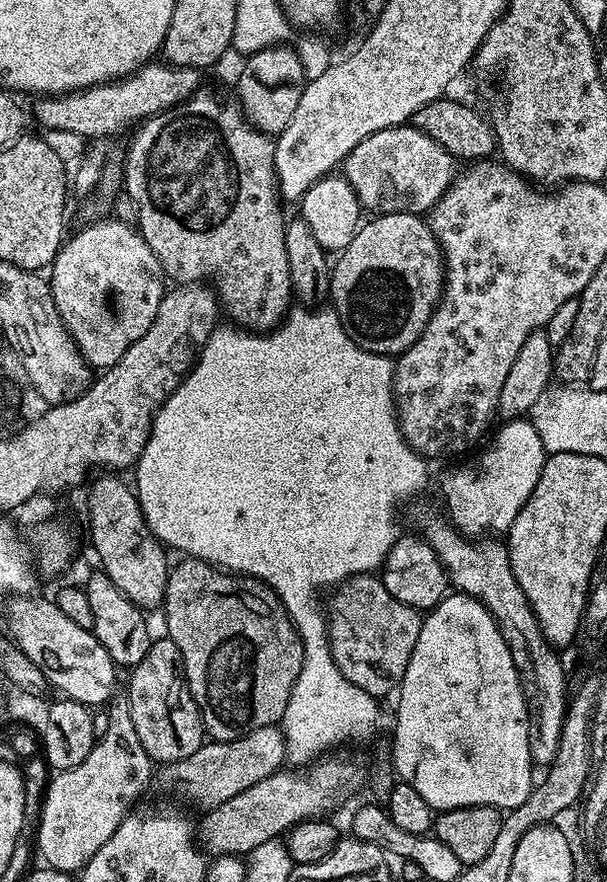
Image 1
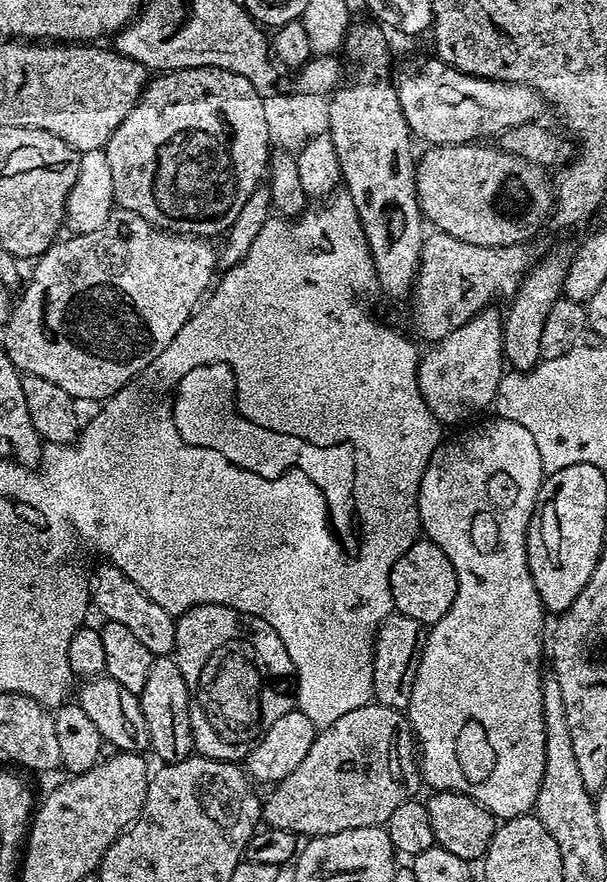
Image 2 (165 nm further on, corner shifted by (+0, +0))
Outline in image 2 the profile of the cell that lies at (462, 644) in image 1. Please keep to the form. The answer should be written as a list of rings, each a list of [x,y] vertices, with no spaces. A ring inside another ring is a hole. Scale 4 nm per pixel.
[[[492,418],[489,424],[467,428],[463,429],[465,432],[461,436],[456,436],[453,440],[445,439],[440,447],[434,450],[426,466],[426,474],[422,474],[418,490],[418,510],[423,535],[434,541],[442,550],[442,554],[446,554],[446,558],[450,558],[450,566],[454,566],[454,574],[458,578],[458,590],[450,610],[439,622],[431,625],[427,633],[422,658],[418,662],[418,674],[414,678],[414,690],[410,690],[406,715],[412,724],[412,734],[418,745],[418,763],[423,783],[427,787],[429,784],[429,789],[437,792],[466,794],[482,806],[486,806],[486,810],[490,810],[493,816],[505,821],[531,813],[535,809],[538,790],[542,786],[542,770],[546,770],[546,722],[542,712],[542,671],[540,672],[540,659],[543,656],[545,659],[546,656],[546,609],[538,598],[538,590],[534,586],[534,578],[528,565],[528,527],[546,473],[542,466],[542,458],[538,454],[538,445],[525,428],[518,426],[518,422]]]

